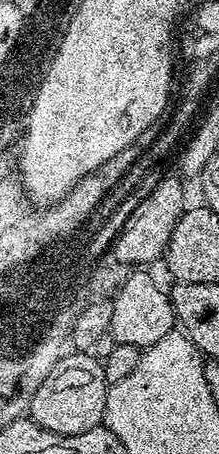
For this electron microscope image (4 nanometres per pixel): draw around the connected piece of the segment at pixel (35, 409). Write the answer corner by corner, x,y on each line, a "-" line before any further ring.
72,352
60,356
40,380
29,407
29,417
45,431
75,436
90,432
104,422
109,384
104,364
94,354

